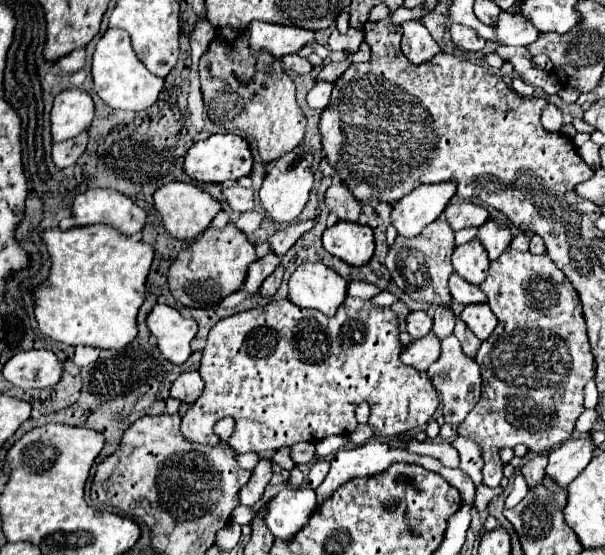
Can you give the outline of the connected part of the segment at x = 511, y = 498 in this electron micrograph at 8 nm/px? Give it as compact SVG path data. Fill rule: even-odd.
M518 473L516 479L514 479L514 485L512 485L512 491L510 491L510 495L506 497L506 507L508 507L508 509L516 507L516 505L526 497L526 493L528 493L528 489L526 489L526 481L524 481L522 473Z

